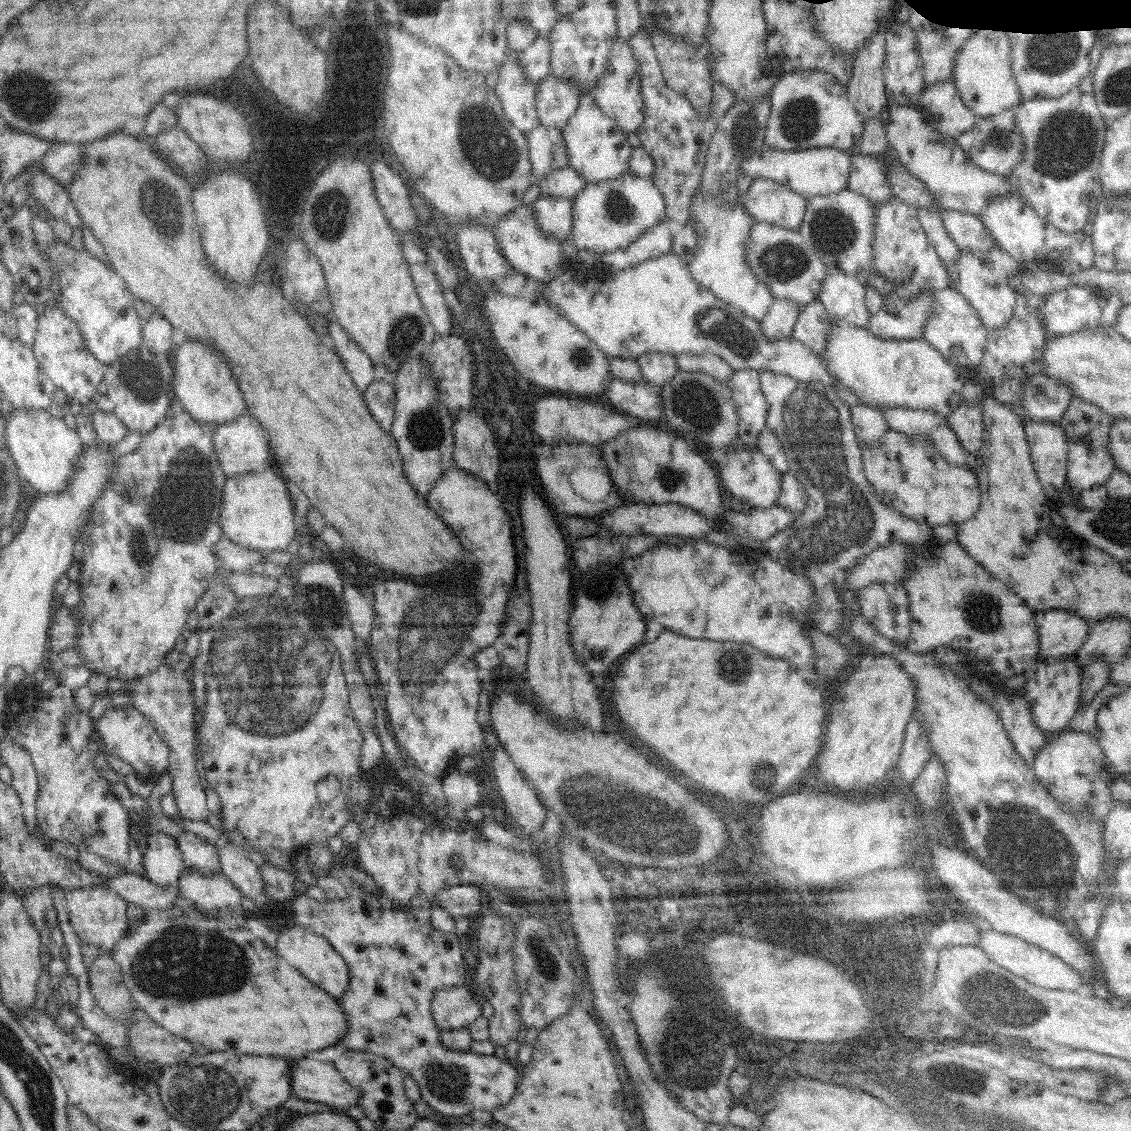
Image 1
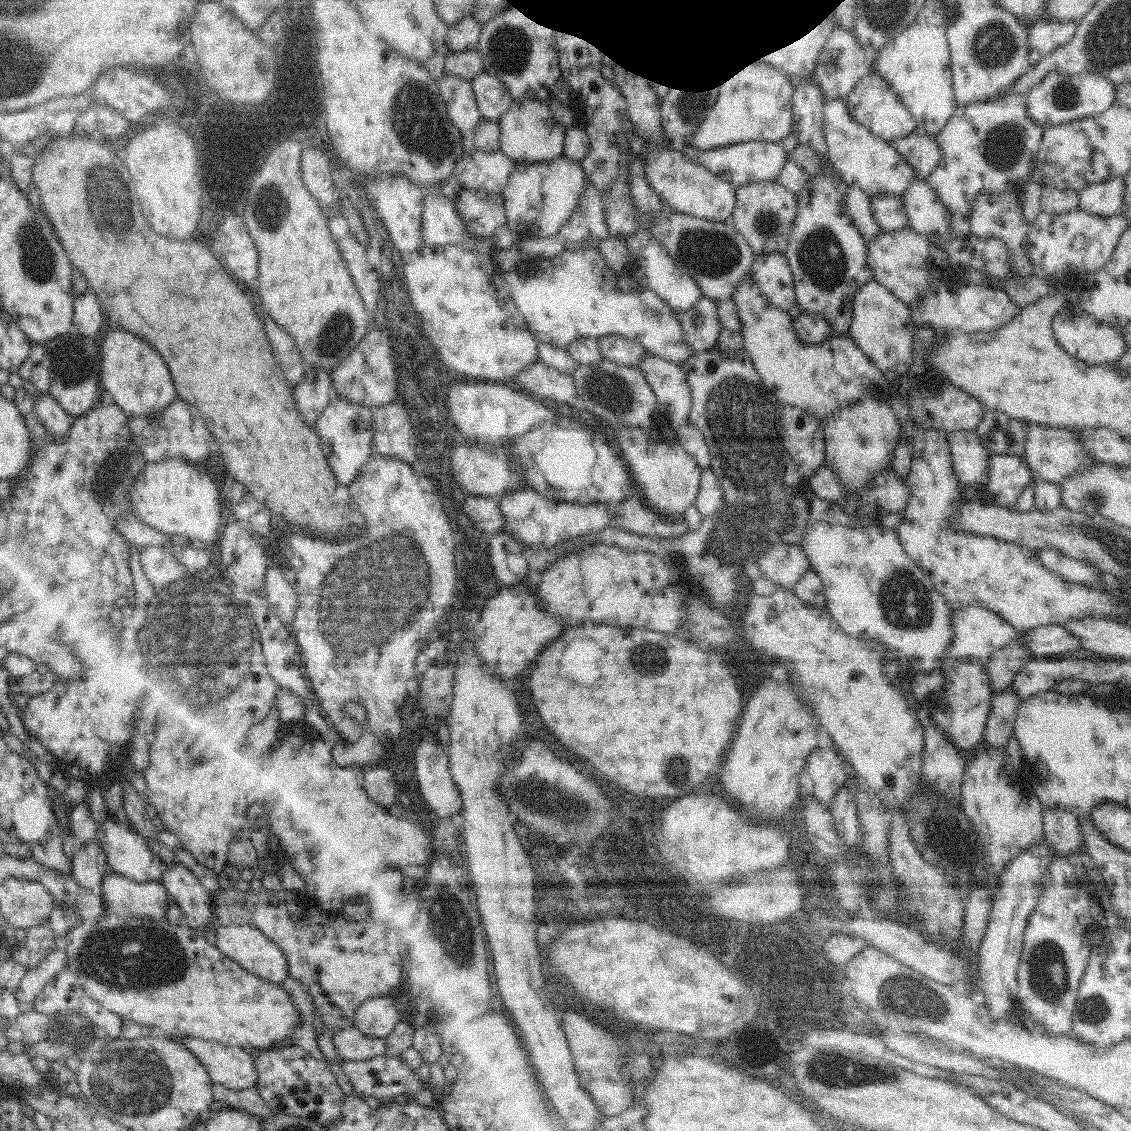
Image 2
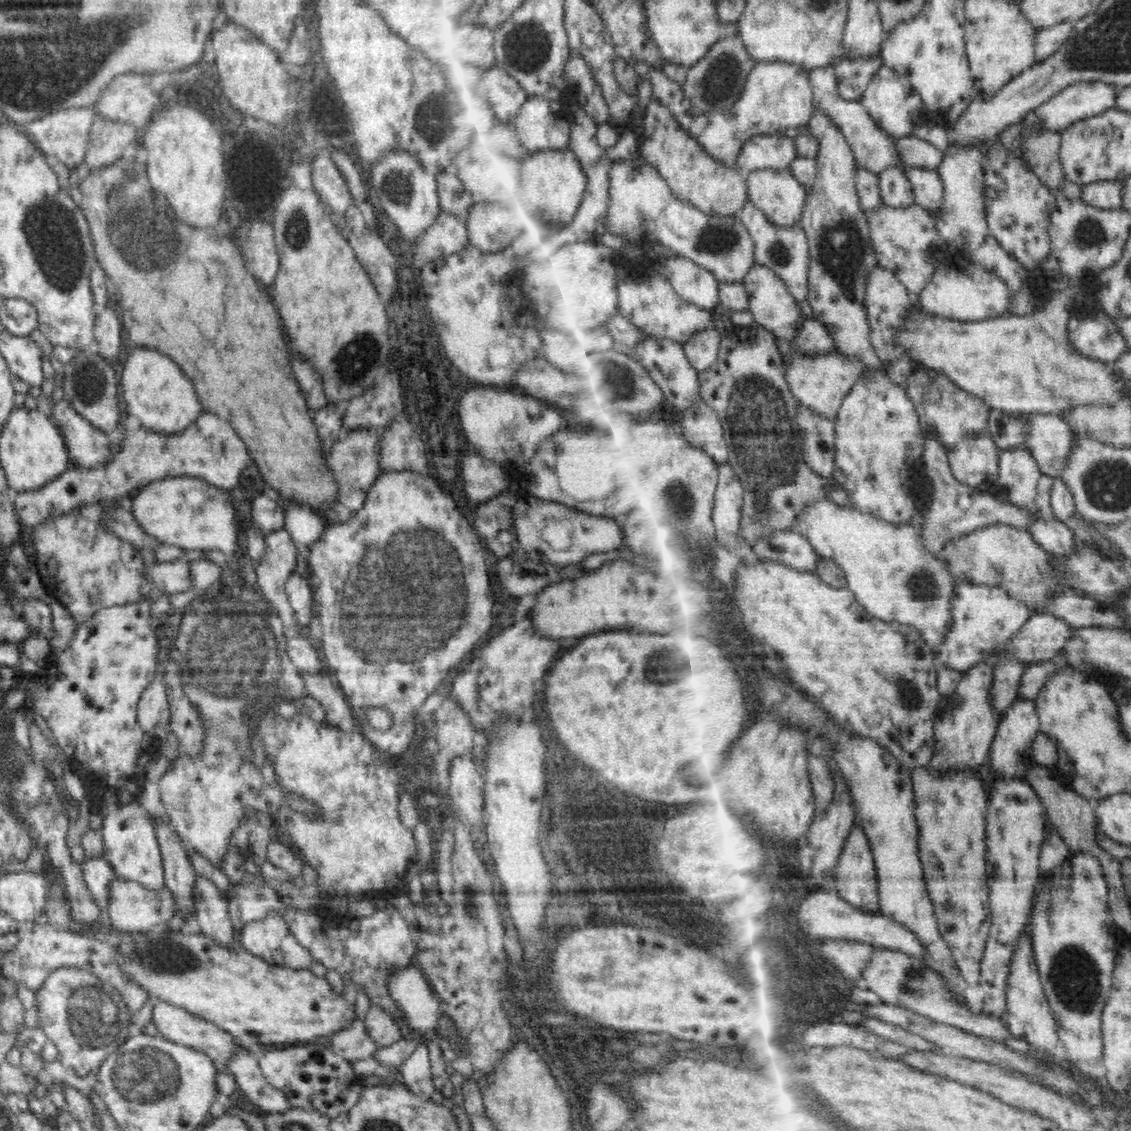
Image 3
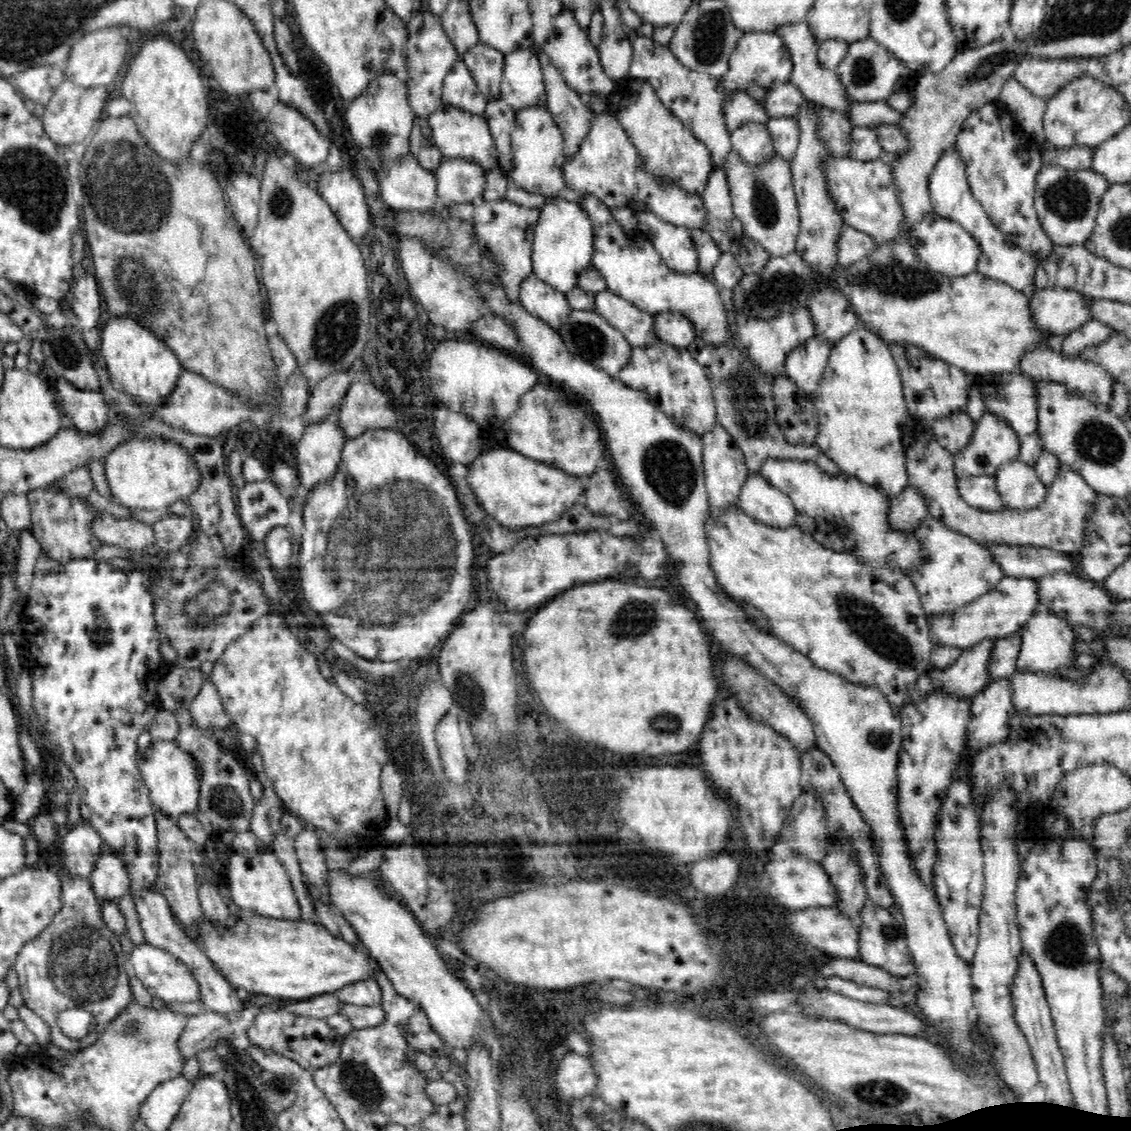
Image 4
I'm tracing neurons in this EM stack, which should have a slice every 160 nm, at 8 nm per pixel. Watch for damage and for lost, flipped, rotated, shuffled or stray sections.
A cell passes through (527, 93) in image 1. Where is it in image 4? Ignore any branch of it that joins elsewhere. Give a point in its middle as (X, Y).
(459, 91)

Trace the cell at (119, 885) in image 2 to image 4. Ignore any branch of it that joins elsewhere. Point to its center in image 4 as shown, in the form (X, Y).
(110, 880)

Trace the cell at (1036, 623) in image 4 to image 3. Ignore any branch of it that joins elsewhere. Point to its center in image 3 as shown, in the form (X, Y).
(1079, 714)

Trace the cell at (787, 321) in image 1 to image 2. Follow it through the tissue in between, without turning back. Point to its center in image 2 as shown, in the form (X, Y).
(701, 328)

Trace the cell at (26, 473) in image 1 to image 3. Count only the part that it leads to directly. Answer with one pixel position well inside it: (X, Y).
(32, 452)

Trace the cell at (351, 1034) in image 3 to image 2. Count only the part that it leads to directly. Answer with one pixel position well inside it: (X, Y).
(352, 1046)

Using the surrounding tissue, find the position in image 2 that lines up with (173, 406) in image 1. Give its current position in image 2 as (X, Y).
(106, 372)

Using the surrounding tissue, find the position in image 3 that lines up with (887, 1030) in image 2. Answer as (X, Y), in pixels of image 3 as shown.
(908, 1014)

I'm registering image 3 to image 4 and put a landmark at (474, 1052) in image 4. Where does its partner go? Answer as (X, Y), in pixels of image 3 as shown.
(486, 1108)

